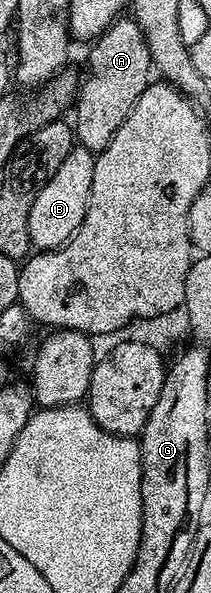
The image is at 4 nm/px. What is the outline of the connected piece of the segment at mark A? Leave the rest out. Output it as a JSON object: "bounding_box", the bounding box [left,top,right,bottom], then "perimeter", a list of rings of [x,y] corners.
{"bounding_box":[74,17,154,153],"perimeter":[[[131,17],[113,21],[89,47],[92,48],[88,51],[88,67],[92,72],[85,83],[83,80],[79,84],[74,100],[74,139],[79,146],[99,153],[110,145],[122,121],[130,117],[130,109],[134,109],[138,97],[148,88],[154,68],[142,29]]]}

